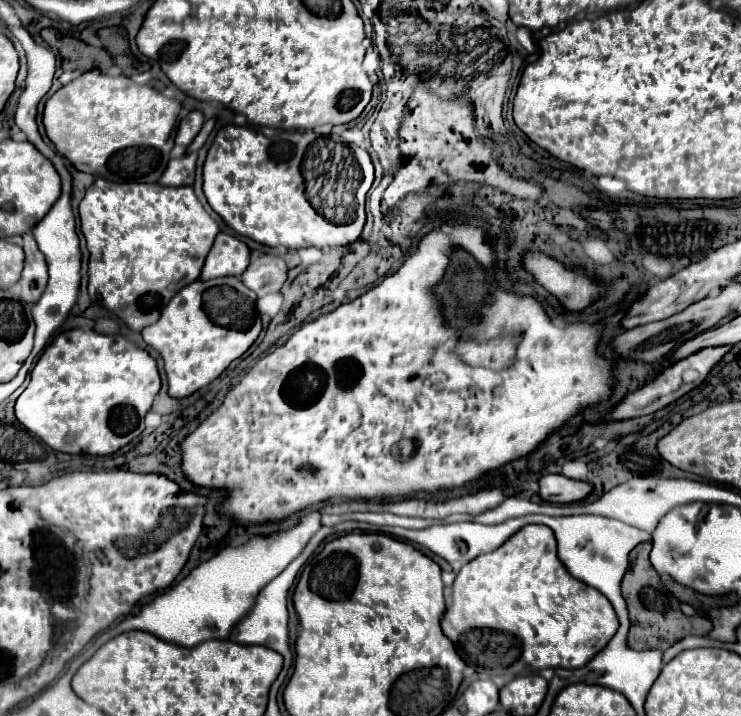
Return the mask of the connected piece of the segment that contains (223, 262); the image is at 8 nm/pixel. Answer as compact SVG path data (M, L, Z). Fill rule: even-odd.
M218 234L214 246L204 262L200 278L218 278L218 276L242 276L250 262L248 246L230 234Z

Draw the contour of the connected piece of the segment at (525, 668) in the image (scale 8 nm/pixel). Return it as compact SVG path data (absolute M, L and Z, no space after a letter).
M538 524L524 526L498 550L462 566L456 574L452 596L454 604L442 618L442 630L454 642L458 656L472 668L508 668L512 674L540 672L544 668L580 668L610 642L620 626L608 598L568 574L556 554L554 532Z

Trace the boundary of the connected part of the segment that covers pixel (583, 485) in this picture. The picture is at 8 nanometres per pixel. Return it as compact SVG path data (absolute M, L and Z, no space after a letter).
M548 474L540 478L540 496L546 502L570 504L580 502L592 494L592 486L582 480L572 480L562 474Z

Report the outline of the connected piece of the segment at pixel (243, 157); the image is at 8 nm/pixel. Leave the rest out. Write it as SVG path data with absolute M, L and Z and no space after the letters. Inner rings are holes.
M224 126L218 130L210 152L204 162L204 194L208 198L210 208L236 232L246 238L256 240L264 246L284 246L284 248L336 248L348 246L362 236L362 228L366 222L366 212L360 210L360 216L354 218L352 224L332 224L322 218L304 196L304 180L300 174L300 162L310 146L316 140L314 132L288 132L280 130L276 136L266 138L244 126Z

